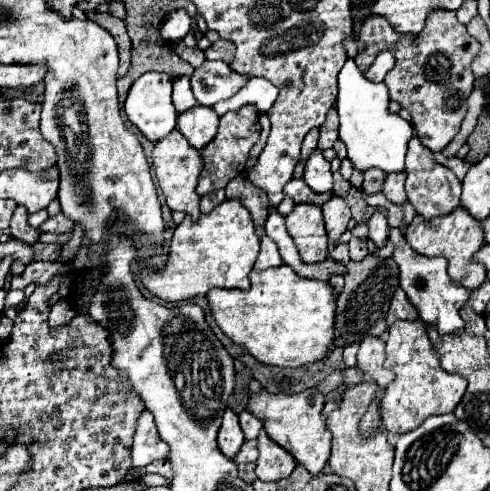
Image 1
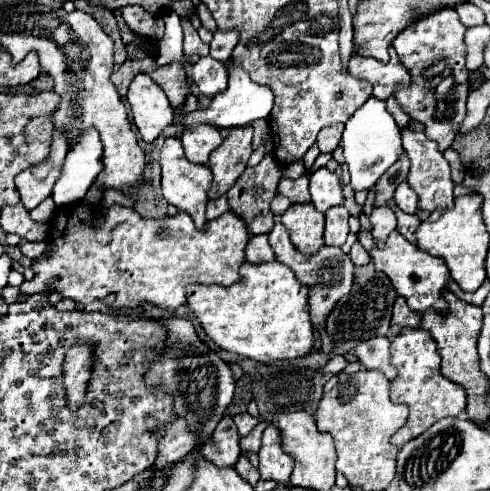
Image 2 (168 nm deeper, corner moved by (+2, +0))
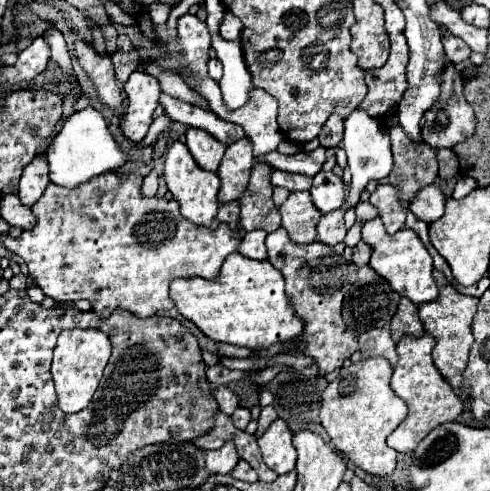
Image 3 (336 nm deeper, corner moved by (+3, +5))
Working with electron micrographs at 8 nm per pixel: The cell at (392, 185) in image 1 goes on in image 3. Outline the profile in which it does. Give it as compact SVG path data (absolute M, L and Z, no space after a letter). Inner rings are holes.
M430 184L416 192L416 198L410 200L408 208L416 218L430 224L444 214L444 202L446 202L446 196L442 194L442 190L434 184Z

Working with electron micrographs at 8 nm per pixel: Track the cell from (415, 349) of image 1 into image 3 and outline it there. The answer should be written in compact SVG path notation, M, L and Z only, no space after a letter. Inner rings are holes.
M424 334L420 338L416 336L402 336L398 342L398 364L392 374L392 390L408 404L408 416L406 420L388 436L388 446L398 452L412 452L418 442L428 434L428 430L436 428L438 424L456 420L462 414L464 402L454 394L452 386L448 386L448 380L438 374L434 362L432 362L432 348L436 346L432 334Z

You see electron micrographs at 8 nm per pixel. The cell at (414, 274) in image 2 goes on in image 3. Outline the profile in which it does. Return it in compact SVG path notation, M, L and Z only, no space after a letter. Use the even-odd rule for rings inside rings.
M374 218L370 222L366 222L362 226L362 240L366 244L370 244L372 248L372 258L370 258L370 266L384 276L390 286L400 294L410 298L414 304L422 304L422 302L432 302L438 298L438 288L436 288L436 280L432 276L434 266L432 266L432 256L428 254L428 250L424 248L424 244L420 242L420 238L416 236L414 230L402 228L398 230L394 236L390 236L380 218Z

